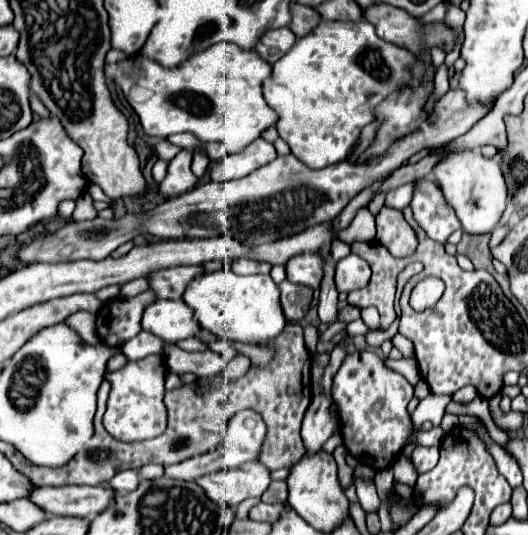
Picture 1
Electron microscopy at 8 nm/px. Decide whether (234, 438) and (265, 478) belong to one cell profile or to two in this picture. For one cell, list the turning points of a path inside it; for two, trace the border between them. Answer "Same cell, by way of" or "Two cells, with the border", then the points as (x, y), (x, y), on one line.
Two cells, with the border (196, 481), (203, 476), (220, 472), (228, 467), (240, 468), (243, 464), (260, 461)

